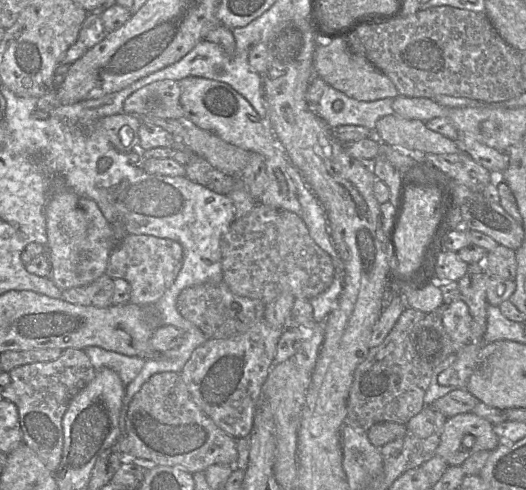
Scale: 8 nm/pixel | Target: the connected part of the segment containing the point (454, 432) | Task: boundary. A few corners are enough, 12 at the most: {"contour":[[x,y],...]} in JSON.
{"contour":[[472,412],[445,422],[436,455],[461,466],[501,442]]}

